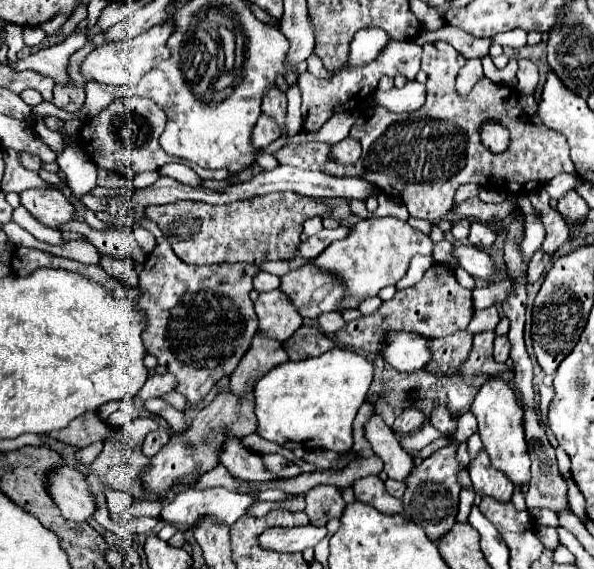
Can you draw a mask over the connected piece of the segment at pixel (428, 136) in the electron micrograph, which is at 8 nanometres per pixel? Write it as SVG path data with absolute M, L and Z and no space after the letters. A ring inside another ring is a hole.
M444 41L426 43L424 55L422 55L422 71L426 71L426 75L428 75L426 103L416 113L406 113L406 115L398 115L398 113L390 113L390 111L370 113L370 109L366 113L362 113L350 131L350 137L356 137L362 143L362 157L354 165L338 165L338 163L330 161L328 159L330 145L318 143L318 141L312 141L312 143L288 142L274 153L276 161L280 165L324 171L324 173L330 173L336 177L362 177L362 179L374 183L376 187L380 187L386 195L400 199L408 207L410 217L426 219L426 221L442 219L448 215L448 209L452 209L452 203L454 203L454 191L462 183L474 183L474 185L504 191L504 193L510 191L514 195L528 195L530 191L546 185L558 173L578 175L578 171L570 159L570 151L568 151L568 143L566 143L564 135L560 135L558 131L552 131L544 125L534 125L530 121L530 117L524 113L524 109L518 105L518 93L512 87L494 83L484 77L474 85L470 95L460 97L454 89L454 81L456 81L458 69L462 65L464 65L464 55L460 55L452 45L448 45ZM486 117L502 121L510 131L510 137L512 137L510 147L500 155L490 153L480 143L480 123Z

